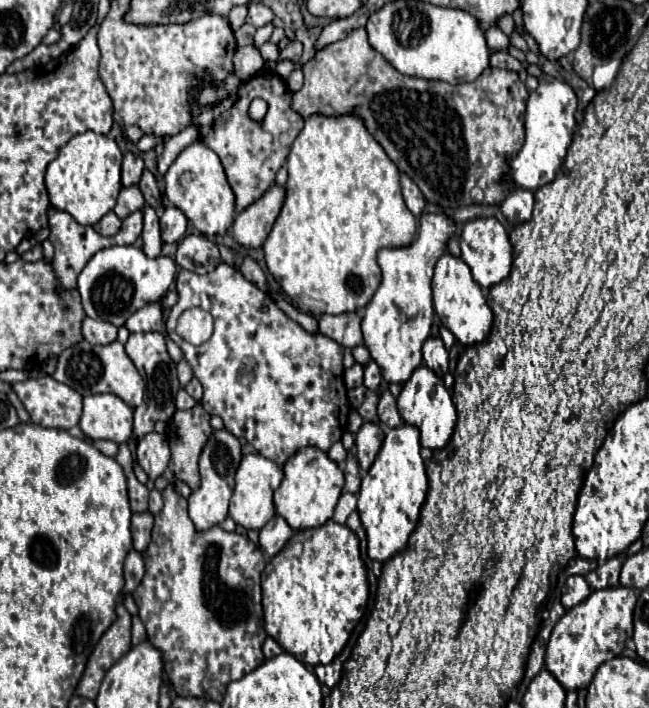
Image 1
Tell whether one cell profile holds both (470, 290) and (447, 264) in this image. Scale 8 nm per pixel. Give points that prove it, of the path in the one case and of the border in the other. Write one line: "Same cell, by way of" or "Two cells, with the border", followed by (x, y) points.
Same cell, by way of (452, 280)

